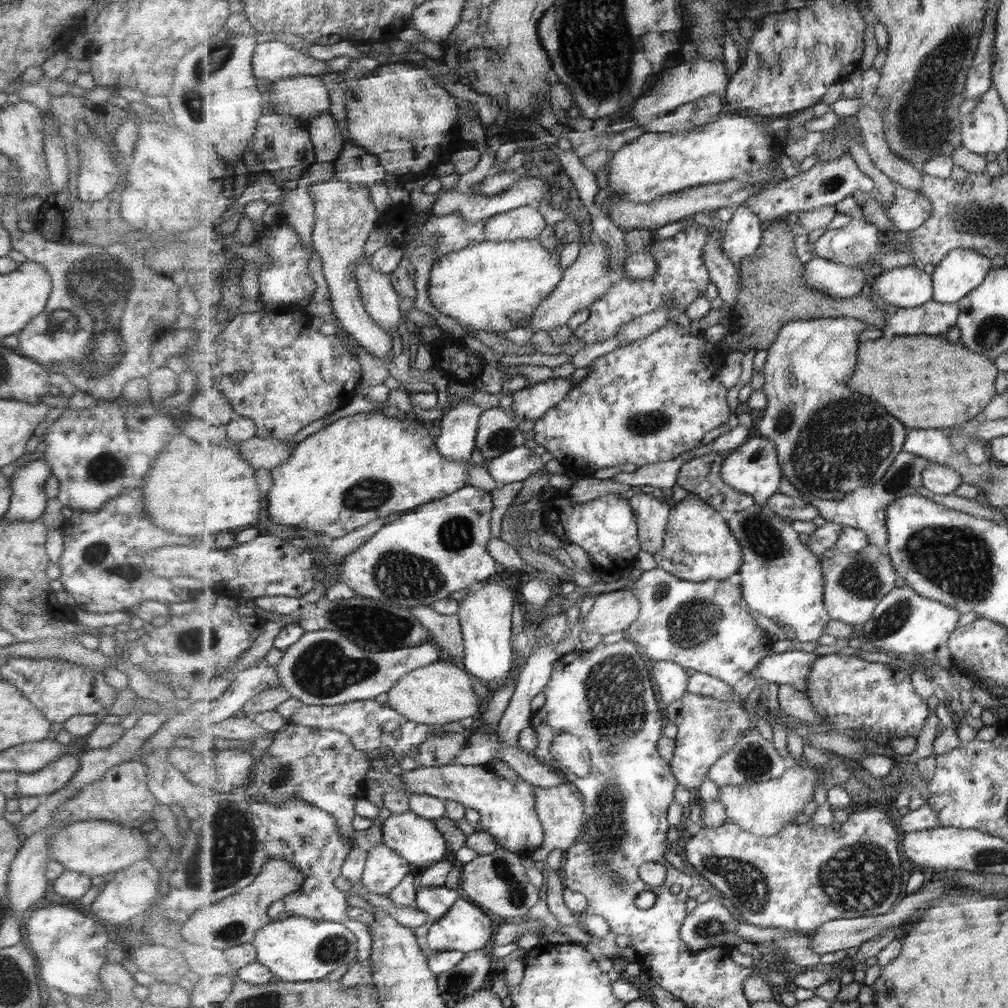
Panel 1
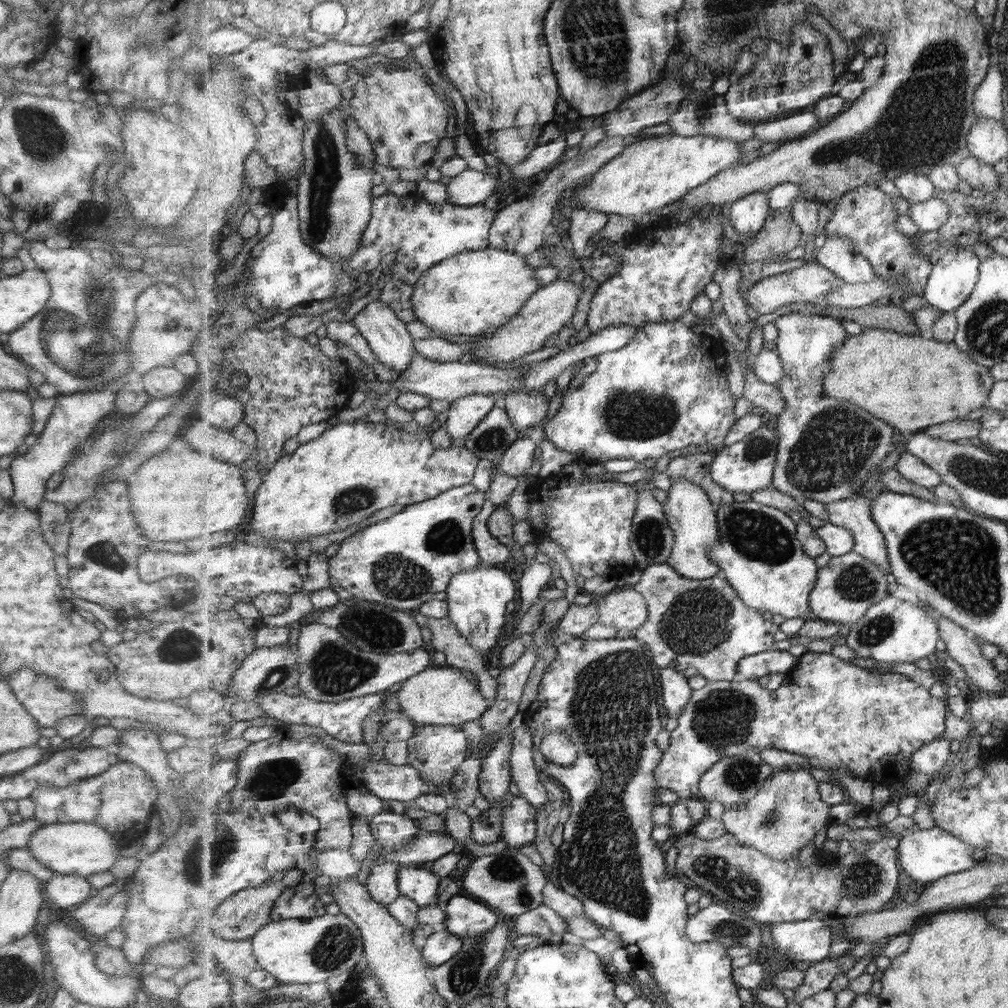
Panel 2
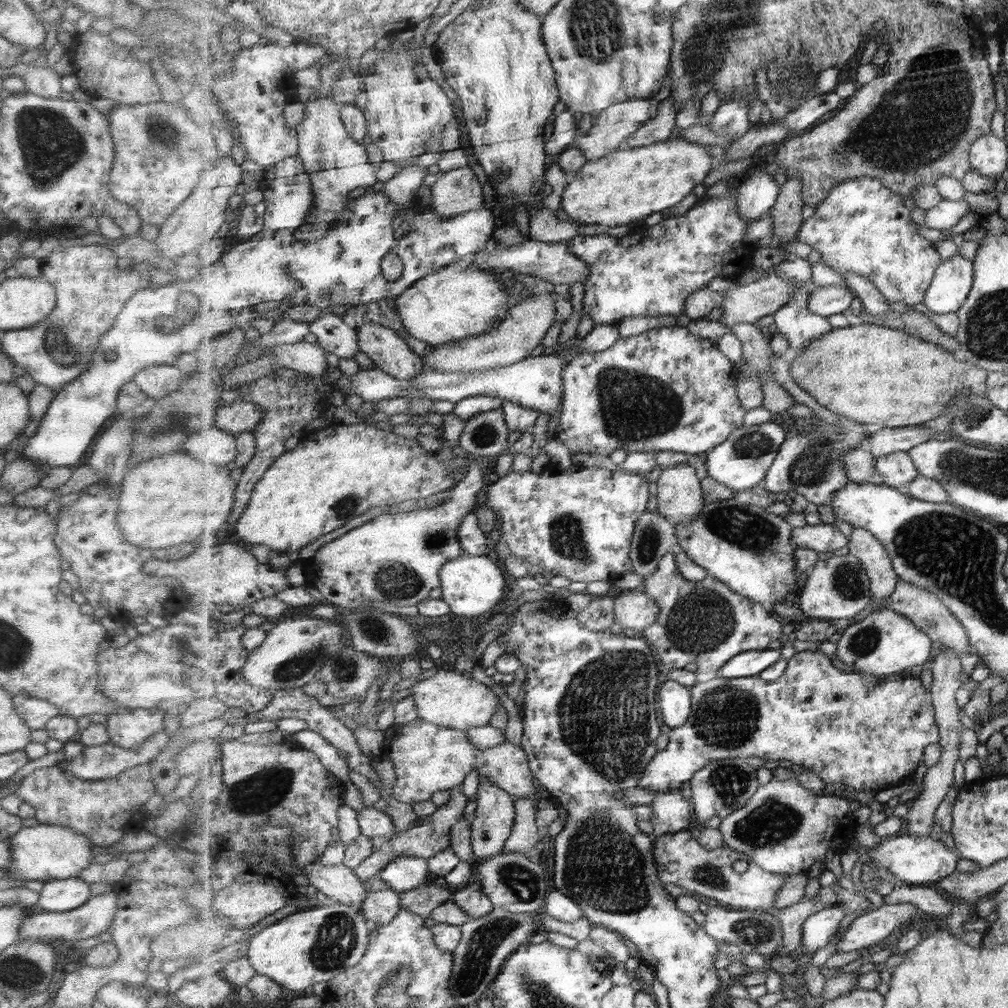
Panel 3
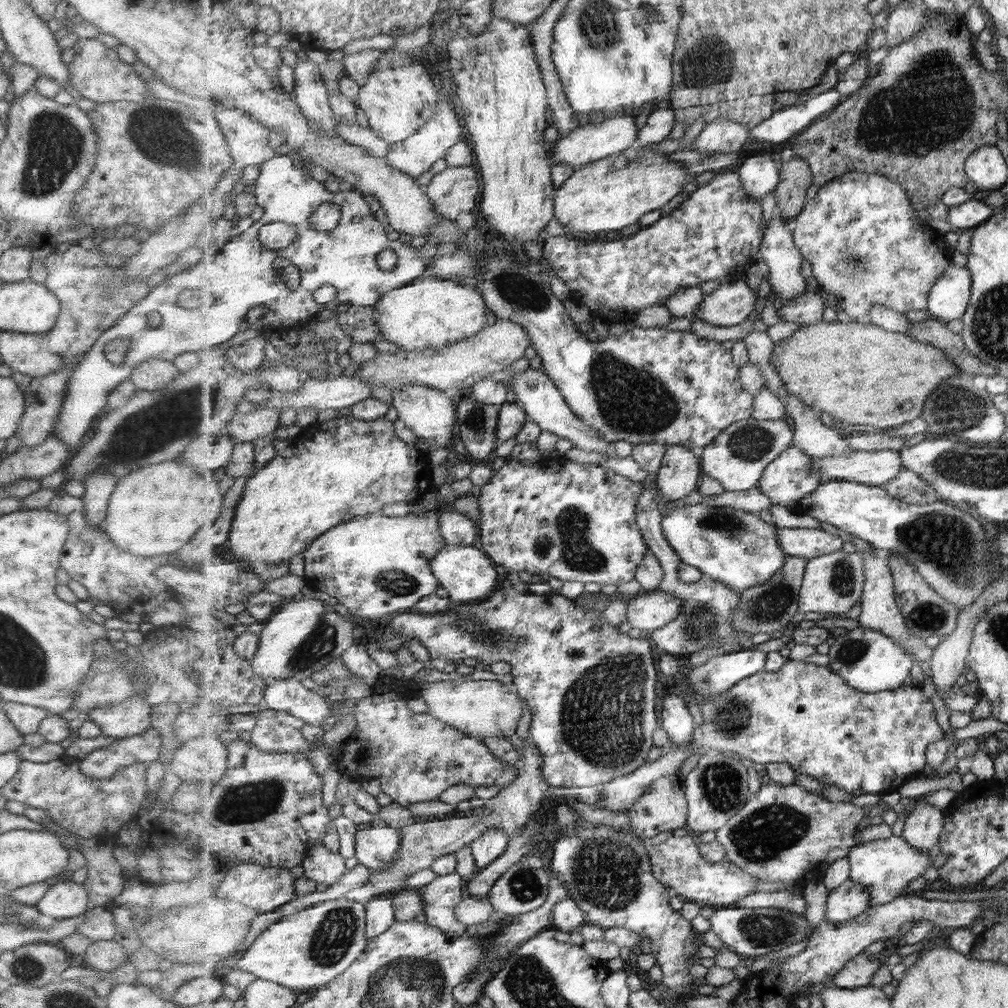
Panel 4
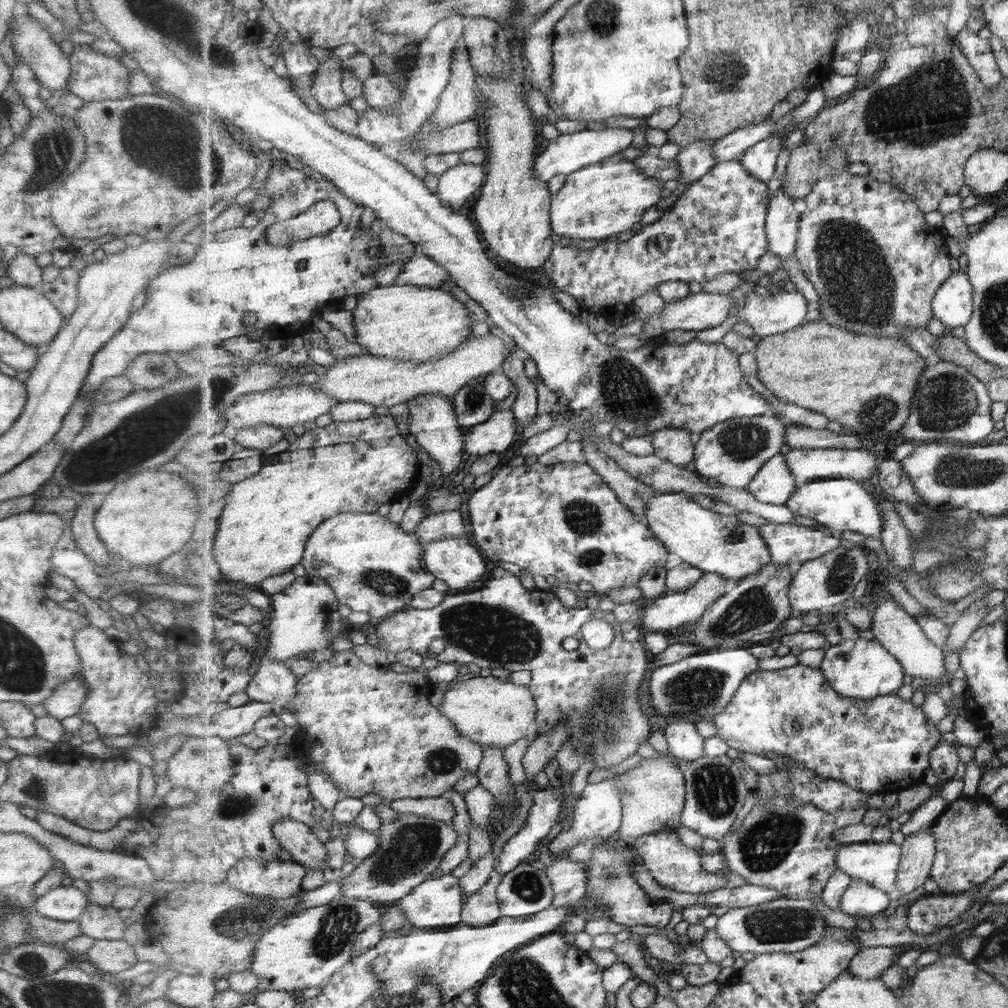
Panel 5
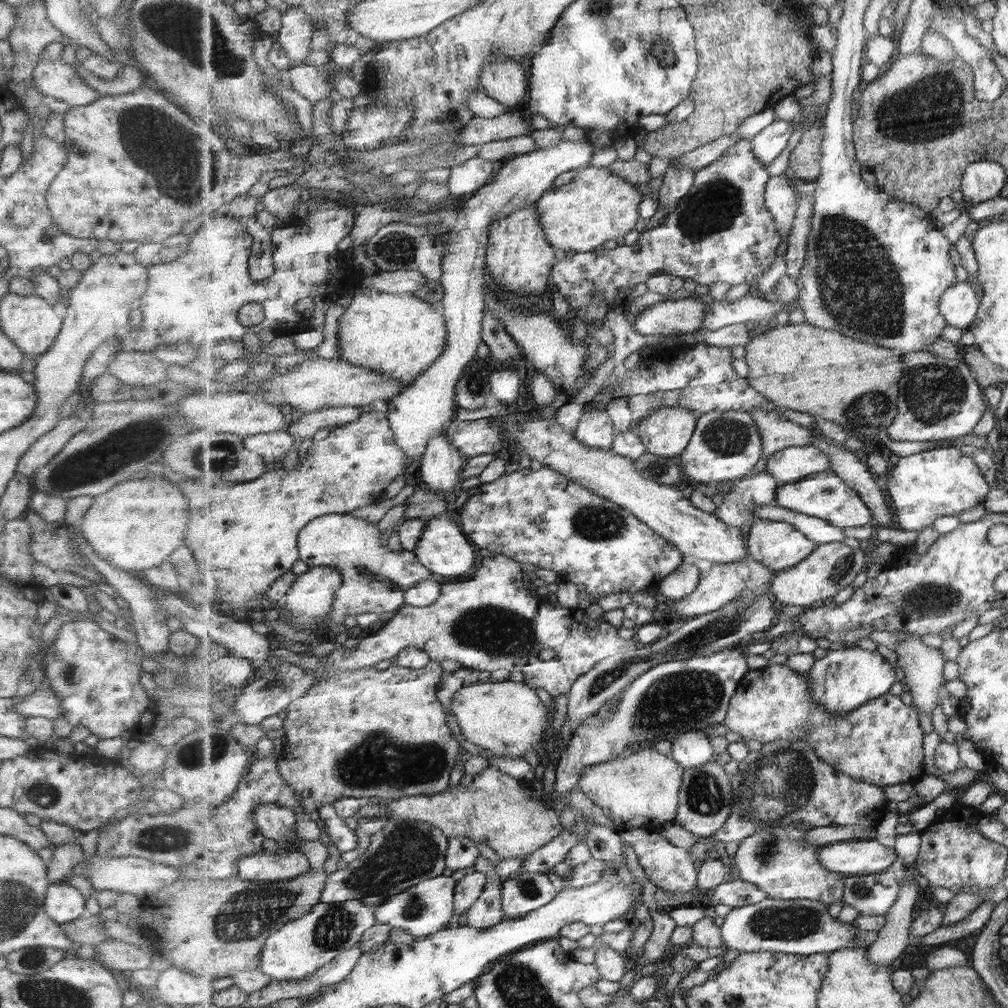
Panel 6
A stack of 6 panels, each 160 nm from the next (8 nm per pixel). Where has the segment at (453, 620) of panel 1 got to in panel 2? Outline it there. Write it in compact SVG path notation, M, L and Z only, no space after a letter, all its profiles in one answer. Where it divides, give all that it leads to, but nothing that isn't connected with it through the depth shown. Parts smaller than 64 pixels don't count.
M417 610L413 613L415 620L420 624L427 624L432 632L432 643L436 651L446 655L448 666L461 670L469 670L478 680L478 687L483 696L493 703L498 695L498 680L489 674L485 660L480 650L475 648L459 632L457 625L447 618L431 618Z

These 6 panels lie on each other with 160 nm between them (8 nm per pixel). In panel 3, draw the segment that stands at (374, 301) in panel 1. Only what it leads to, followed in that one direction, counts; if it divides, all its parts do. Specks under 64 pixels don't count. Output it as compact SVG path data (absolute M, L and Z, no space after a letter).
M376 322L358 328L360 350L373 360L377 368L399 380L411 382L424 371L422 355L409 348L399 334Z

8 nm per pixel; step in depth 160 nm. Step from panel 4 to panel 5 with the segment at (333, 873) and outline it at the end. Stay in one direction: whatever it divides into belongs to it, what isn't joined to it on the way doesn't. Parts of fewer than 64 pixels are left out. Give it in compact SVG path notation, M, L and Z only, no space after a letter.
M281 819L273 827L279 844L290 853L293 860L309 870L318 870L327 866L325 842L321 842L308 824L293 819Z

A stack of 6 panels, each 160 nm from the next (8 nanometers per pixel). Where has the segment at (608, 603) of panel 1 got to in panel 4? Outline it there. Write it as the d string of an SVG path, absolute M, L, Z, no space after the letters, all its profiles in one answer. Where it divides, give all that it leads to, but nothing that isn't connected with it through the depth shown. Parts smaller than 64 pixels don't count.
M641 592L628 598L627 622L644 634L662 629L682 612L683 600L665 592Z

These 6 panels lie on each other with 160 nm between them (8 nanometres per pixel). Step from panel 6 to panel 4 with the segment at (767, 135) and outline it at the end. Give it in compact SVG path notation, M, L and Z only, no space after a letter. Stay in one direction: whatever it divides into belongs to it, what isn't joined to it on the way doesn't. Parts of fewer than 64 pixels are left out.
M771 153L747 157L737 171L748 193L761 202L762 198L774 192L780 181L780 167Z

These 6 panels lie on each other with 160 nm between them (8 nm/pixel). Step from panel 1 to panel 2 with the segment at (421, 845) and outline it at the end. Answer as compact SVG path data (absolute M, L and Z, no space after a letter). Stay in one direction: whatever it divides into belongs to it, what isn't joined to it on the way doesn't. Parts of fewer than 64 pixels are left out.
M385 811L372 816L370 827L377 843L393 850L406 847L421 829L415 820L405 813Z

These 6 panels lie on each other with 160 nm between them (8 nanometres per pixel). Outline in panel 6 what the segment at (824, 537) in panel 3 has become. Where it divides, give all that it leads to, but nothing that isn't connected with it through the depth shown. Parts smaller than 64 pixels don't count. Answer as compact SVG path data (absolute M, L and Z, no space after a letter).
M756 519L747 534L748 554L774 572L803 562L818 544L785 522Z

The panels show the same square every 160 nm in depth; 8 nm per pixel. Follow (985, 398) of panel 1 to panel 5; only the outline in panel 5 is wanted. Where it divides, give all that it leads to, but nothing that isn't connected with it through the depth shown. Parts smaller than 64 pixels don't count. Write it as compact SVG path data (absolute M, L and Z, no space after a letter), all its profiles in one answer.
M823 320L809 321L795 330L764 337L758 342L755 355L759 363L759 380L775 396L789 404L825 414L827 418L843 423L848 431L855 433L900 431L908 421L920 374L932 362L913 350L904 338L857 334Z

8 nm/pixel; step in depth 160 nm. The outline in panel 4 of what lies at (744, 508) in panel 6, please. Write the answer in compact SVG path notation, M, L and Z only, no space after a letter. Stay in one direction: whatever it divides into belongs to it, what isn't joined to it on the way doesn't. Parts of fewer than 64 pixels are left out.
M793 446L771 462L758 488L771 498L773 505L798 510L803 498L823 486L823 479L815 473L813 464L815 458Z

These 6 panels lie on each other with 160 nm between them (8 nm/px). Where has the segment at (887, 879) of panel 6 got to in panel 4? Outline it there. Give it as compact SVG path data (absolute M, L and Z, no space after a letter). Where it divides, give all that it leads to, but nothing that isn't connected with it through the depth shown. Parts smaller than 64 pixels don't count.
M847 877L839 888L830 891L830 895L828 896L826 920L844 923L853 920L853 918L857 916L861 916L861 914L867 912L870 908L872 908L870 892L867 892L862 884L859 884Z

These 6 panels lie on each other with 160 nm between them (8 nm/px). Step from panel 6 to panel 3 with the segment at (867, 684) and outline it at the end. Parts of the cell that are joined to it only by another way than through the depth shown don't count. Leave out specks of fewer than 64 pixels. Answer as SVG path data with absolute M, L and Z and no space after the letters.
M888 607L875 609L863 620L851 624L836 643L836 658L852 666L855 673L872 674L874 678L907 674L910 668L925 664L934 656L932 650L934 640L919 630L910 618Z

